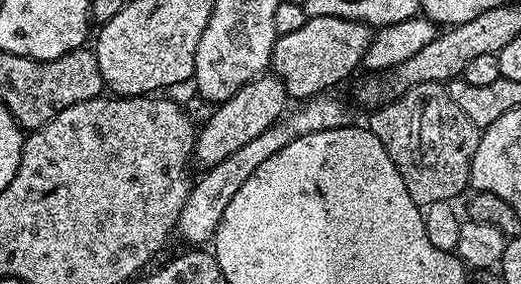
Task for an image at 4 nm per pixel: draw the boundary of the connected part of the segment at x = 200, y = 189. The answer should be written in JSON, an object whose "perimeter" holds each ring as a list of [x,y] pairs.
{"perimeter":[[[325,92],[301,101],[296,111],[285,113],[274,125],[266,128],[262,136],[254,136],[250,144],[242,144],[238,152],[230,152],[226,160],[222,160],[216,166],[207,167],[203,171],[204,175],[200,179],[191,183],[186,200],[182,204],[182,212],[176,221],[175,233],[181,234],[188,241],[188,244],[208,244],[216,237],[216,229],[222,220],[222,212],[226,212],[226,204],[230,204],[230,199],[234,197],[234,192],[250,180],[250,172],[262,164],[262,160],[270,160],[274,152],[282,152],[290,140],[298,140],[302,136],[310,136],[314,132],[326,132],[334,128],[342,128],[349,125],[348,106],[340,98],[335,98],[335,93]]]}

